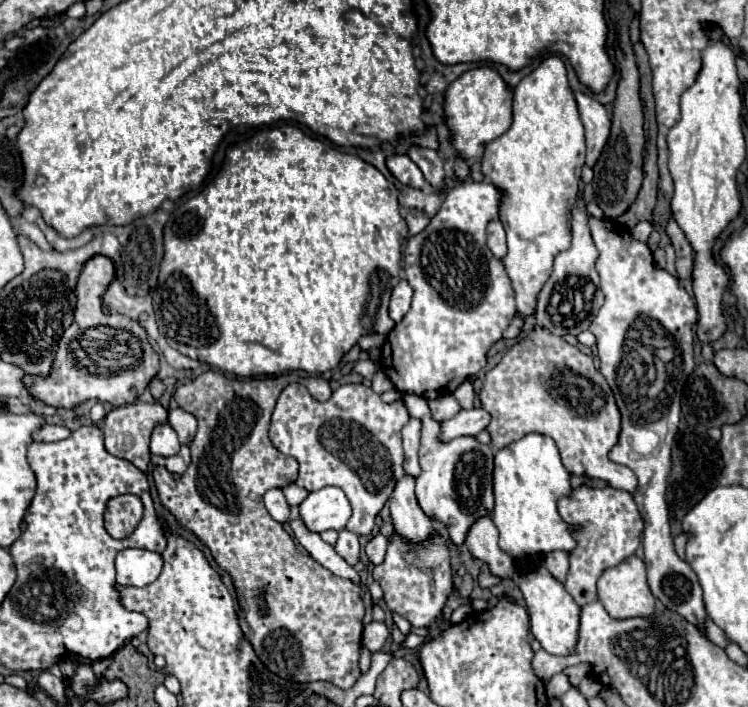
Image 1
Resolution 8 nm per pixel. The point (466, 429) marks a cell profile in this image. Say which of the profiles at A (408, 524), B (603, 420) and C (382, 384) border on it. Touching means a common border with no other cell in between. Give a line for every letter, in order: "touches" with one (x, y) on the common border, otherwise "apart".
A: apart
B: touches (489, 416)
C: apart

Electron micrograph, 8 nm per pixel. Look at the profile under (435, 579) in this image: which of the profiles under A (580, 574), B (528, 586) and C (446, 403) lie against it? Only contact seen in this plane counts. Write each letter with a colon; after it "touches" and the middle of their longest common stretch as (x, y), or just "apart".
A: apart
B: apart
C: apart

